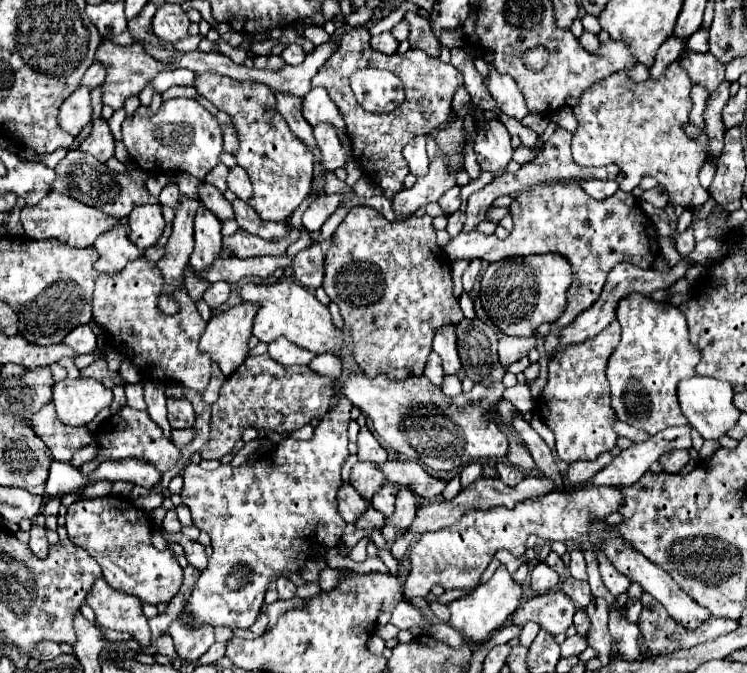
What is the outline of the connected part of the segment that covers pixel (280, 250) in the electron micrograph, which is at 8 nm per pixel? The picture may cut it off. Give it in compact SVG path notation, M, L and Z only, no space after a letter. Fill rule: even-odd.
M285 222L285 224L289 226L289 234L287 234L285 238L281 238L281 240L263 240L263 238L245 234L245 230L237 230L233 236L223 238L223 246L229 246L229 248L235 252L237 258L253 258L253 256L283 256L285 250L287 250L293 242L297 242L297 240L301 238L301 228L295 228L295 226L291 226L289 222Z

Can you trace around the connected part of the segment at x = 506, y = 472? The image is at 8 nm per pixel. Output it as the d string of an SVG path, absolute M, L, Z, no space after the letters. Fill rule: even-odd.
M499 462L497 472L499 472L499 478L509 486L517 486L525 478L525 474L519 468L515 468L515 466L507 464L507 462Z

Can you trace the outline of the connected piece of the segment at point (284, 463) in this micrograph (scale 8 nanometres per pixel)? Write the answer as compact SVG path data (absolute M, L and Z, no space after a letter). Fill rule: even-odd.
M341 396L337 408L329 410L329 412L321 418L321 422L319 422L319 426L315 428L315 434L313 434L313 438L311 438L309 442L301 442L301 440L293 440L293 438L283 438L283 440L275 446L275 450L273 450L271 454L261 456L253 466L241 464L241 466L233 468L231 464L227 464L227 466L219 466L217 470L203 470L199 464L189 464L189 466L185 468L185 474L183 474L183 488L181 488L183 504L189 506L193 524L195 524L199 530L203 530L203 532L209 534L209 538L211 538L211 548L213 548L213 554L211 554L211 558L209 558L209 564L207 564L207 568L201 572L201 578L197 580L197 584L195 584L195 588L193 588L193 594L191 594L189 602L185 604L181 616L179 616L179 620L181 620L185 626L189 626L189 628L199 628L199 626L213 626L213 628L217 628L217 626L227 626L227 628L231 628L231 630L233 630L233 628L249 628L249 626L253 626L253 622L257 620L257 616L259 616L259 612L261 612L265 590L267 590L267 586L269 586L269 582L271 582L273 576L277 576L281 570L299 572L299 570L303 568L307 556L317 554L317 552L325 552L325 550L335 548L335 546L339 544L339 540L341 540L341 536L343 536L343 530L345 530L345 520L343 520L343 518L339 516L339 512L337 512L337 490L339 490L339 486L341 486L341 466L343 466L343 462L345 462L347 456L349 456L349 450L347 450L347 424L349 424L349 412L351 412L351 408L353 408L353 404L351 404L347 398Z

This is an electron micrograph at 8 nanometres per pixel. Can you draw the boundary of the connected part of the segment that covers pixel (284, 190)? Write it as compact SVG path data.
M209 72L197 74L193 88L213 106L231 116L239 136L235 160L249 174L253 184L253 196L249 198L251 208L261 216L261 220L287 220L311 192L313 152L289 130L287 122L277 112L275 94L265 84L239 82Z

